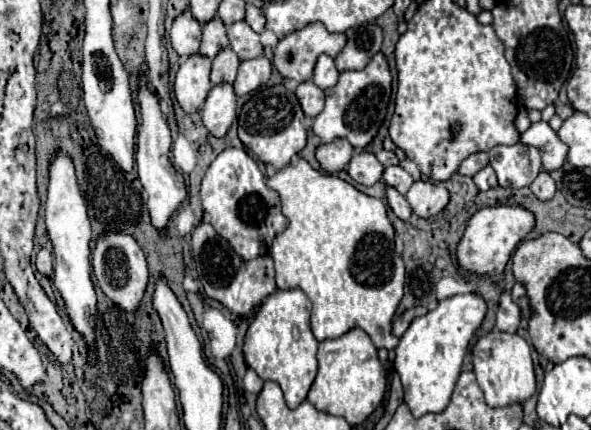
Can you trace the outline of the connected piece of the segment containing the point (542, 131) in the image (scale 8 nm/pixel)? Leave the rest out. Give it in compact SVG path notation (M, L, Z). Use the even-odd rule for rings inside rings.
M534 122L522 136L520 142L534 146L542 154L544 170L558 170L566 162L568 146L558 138L558 134L548 126L548 122Z

